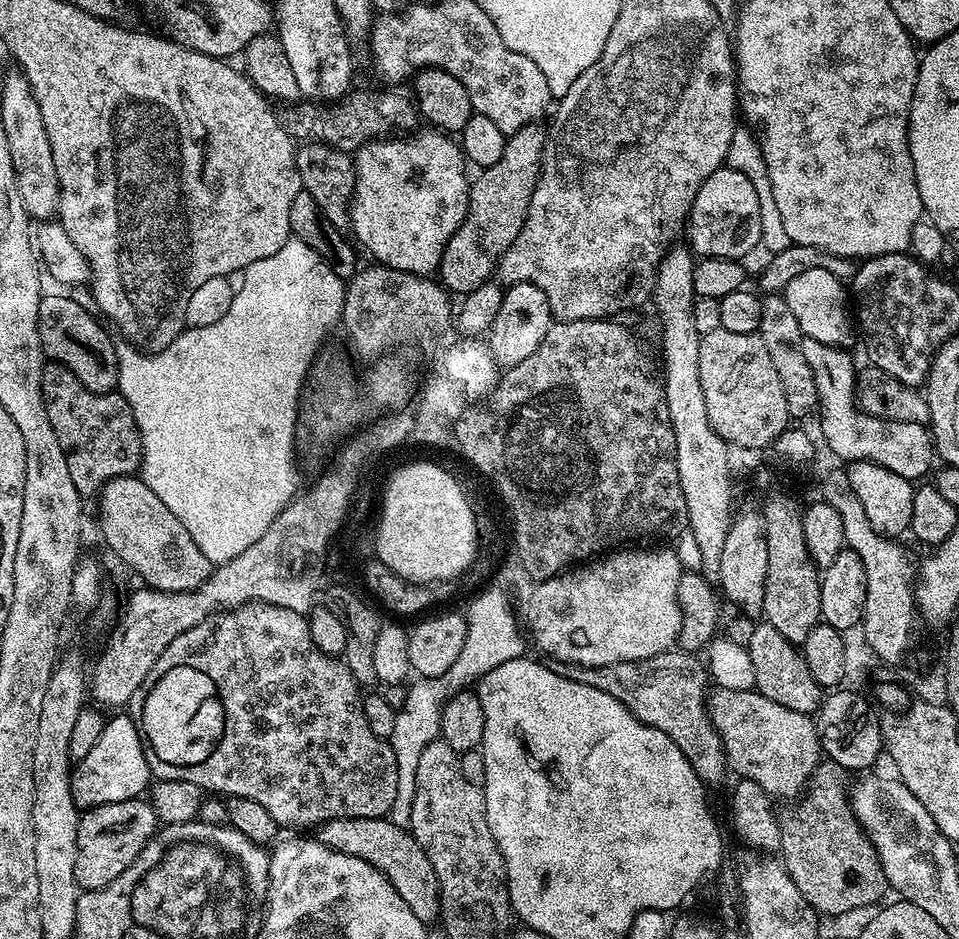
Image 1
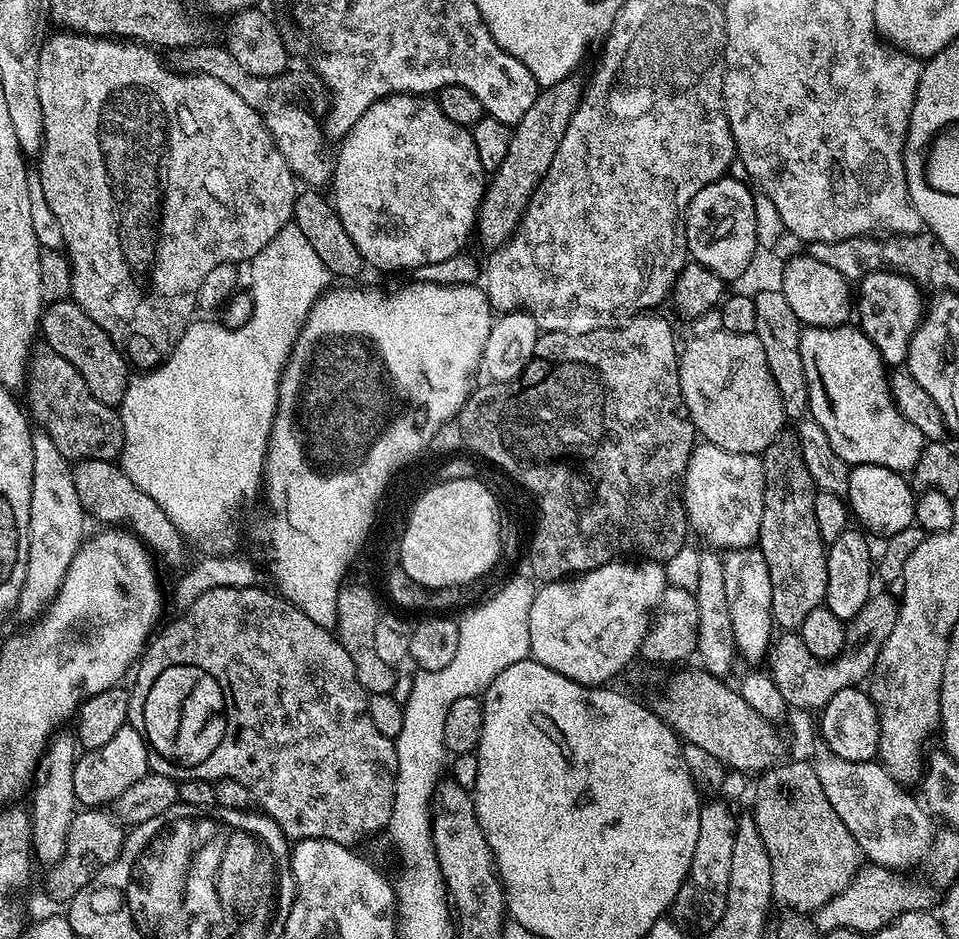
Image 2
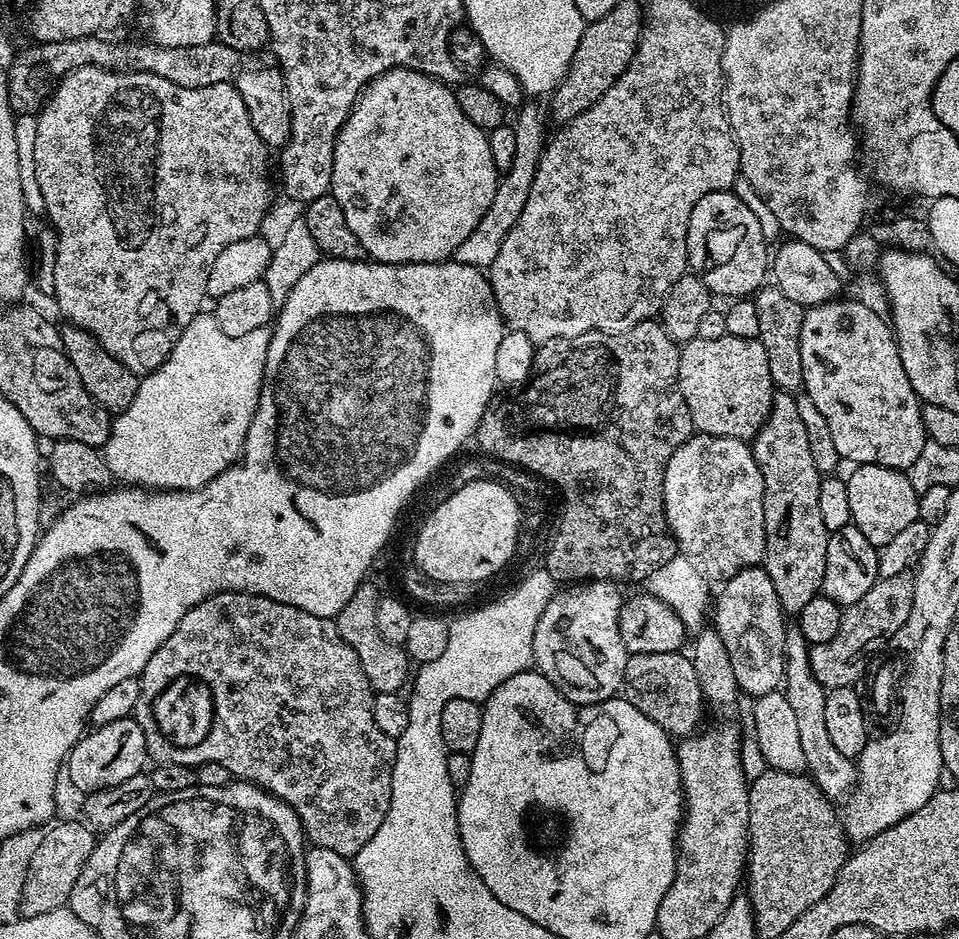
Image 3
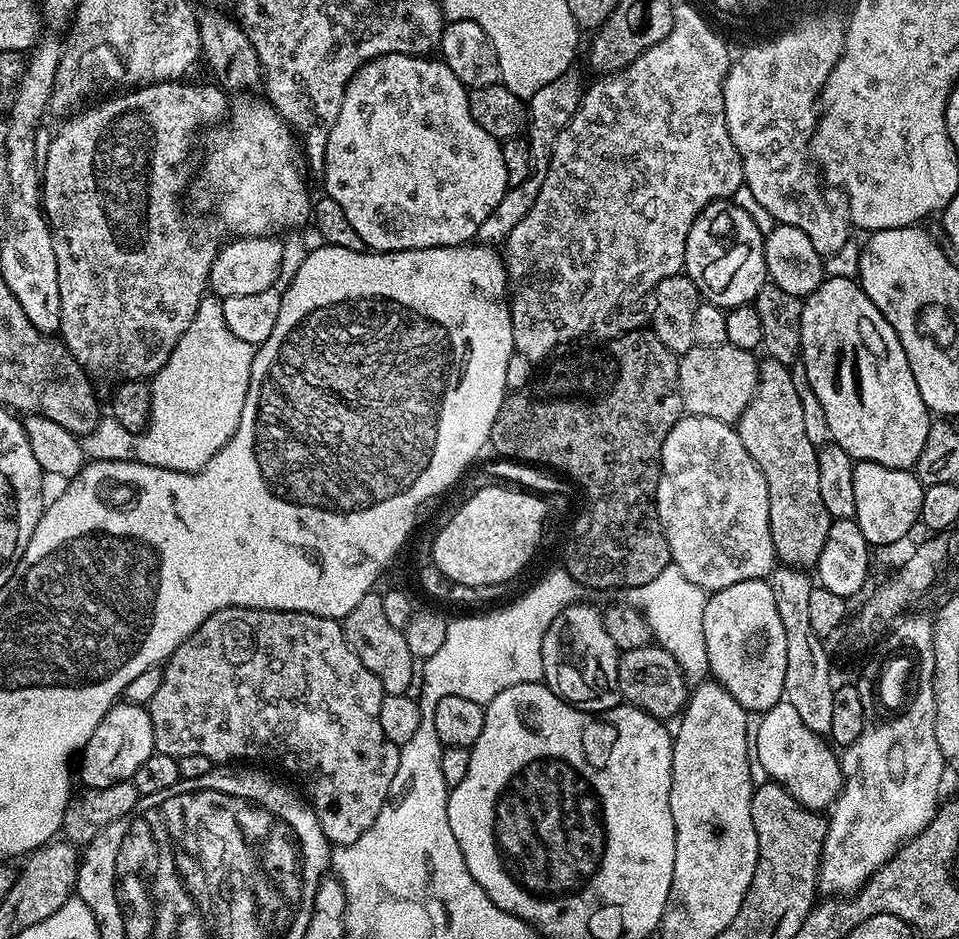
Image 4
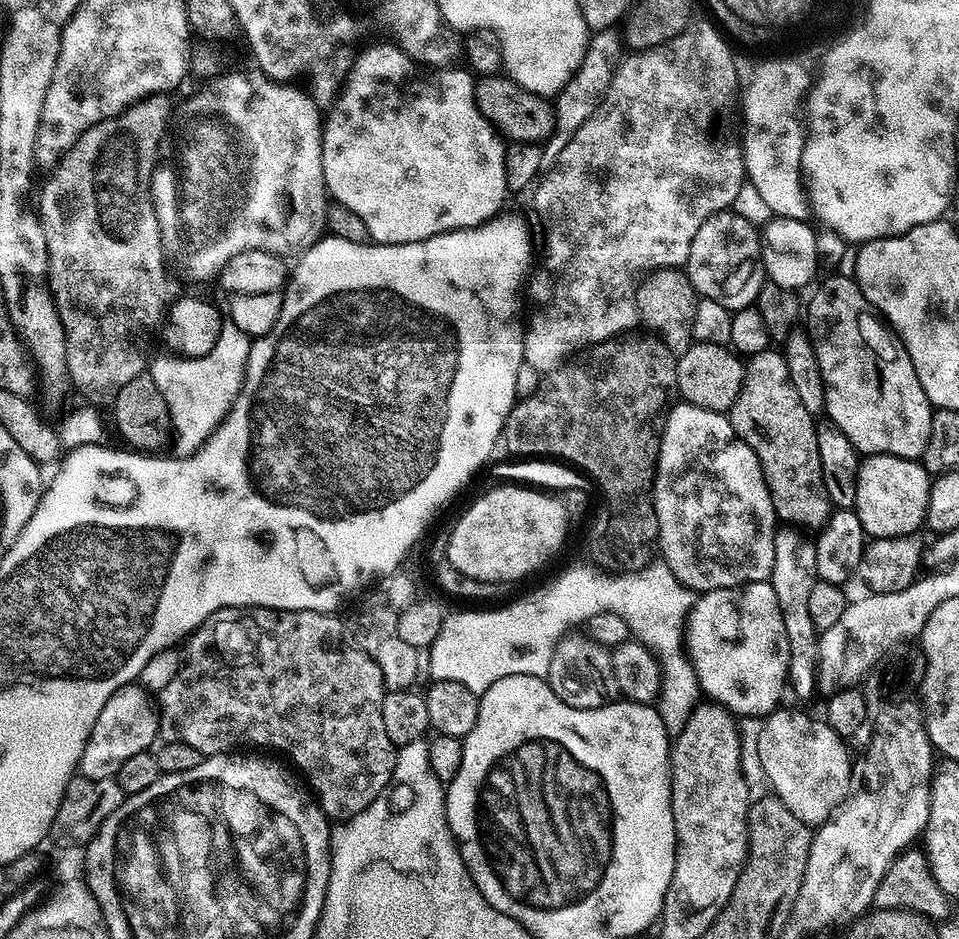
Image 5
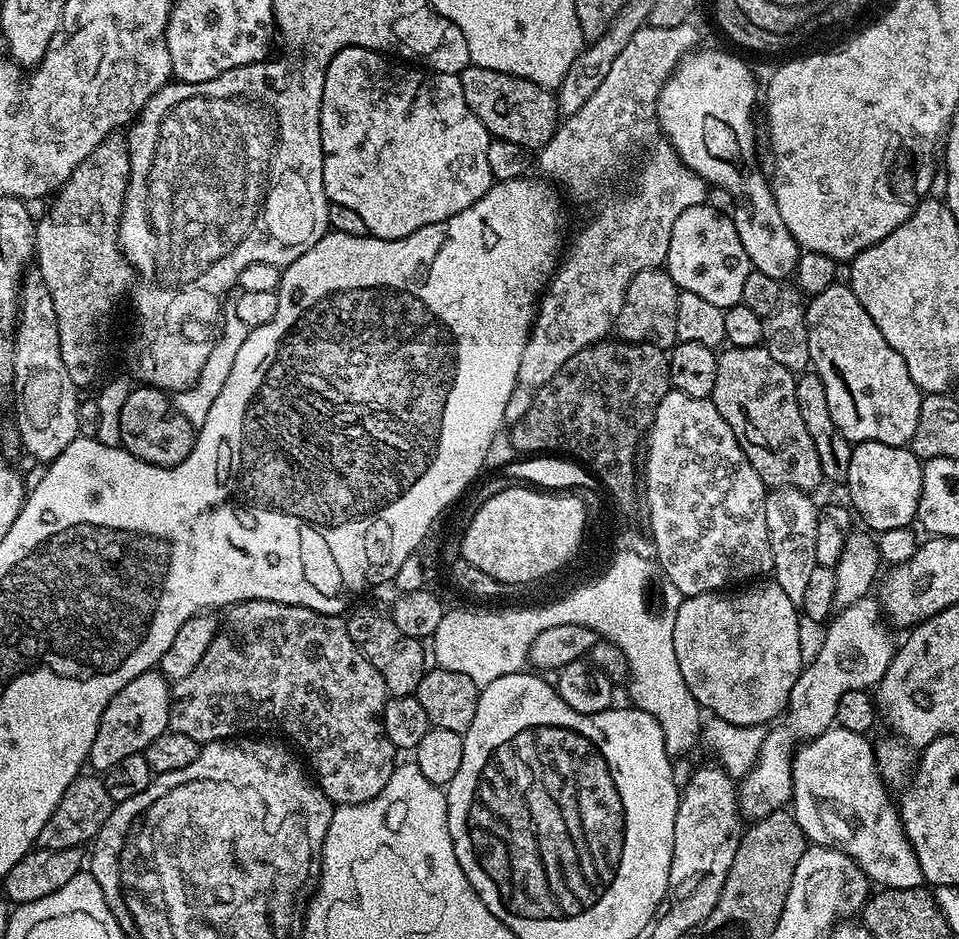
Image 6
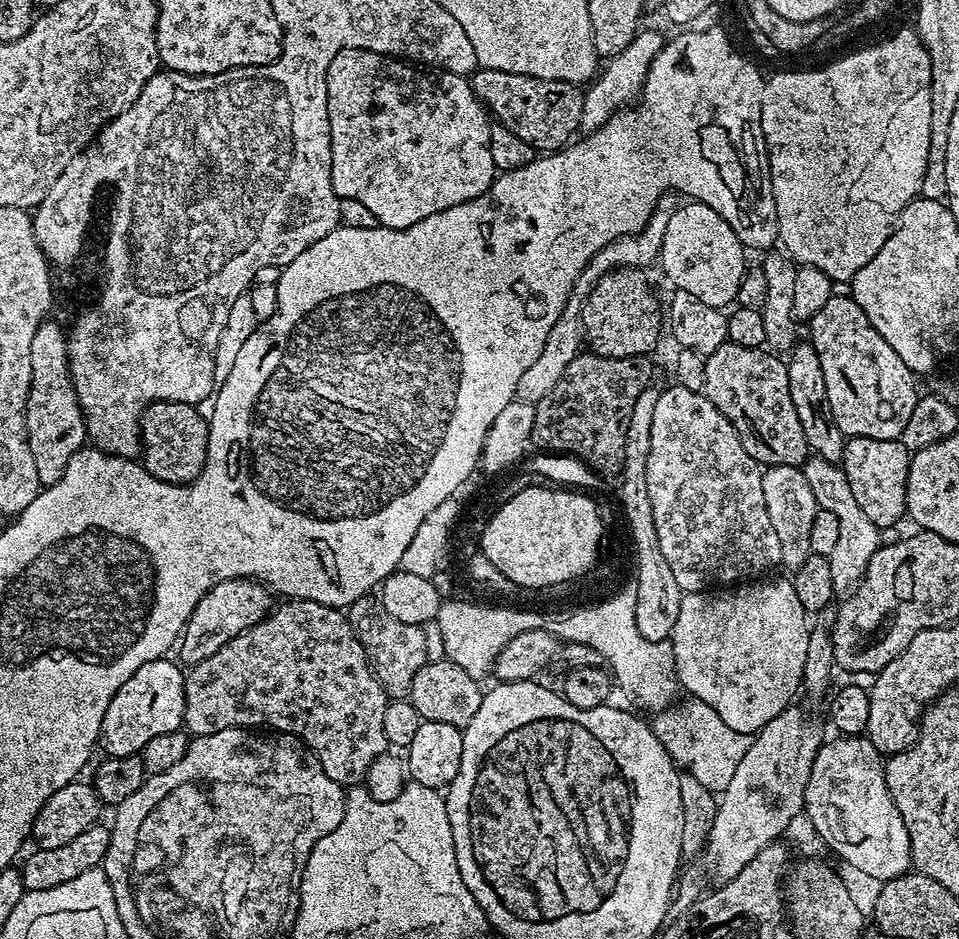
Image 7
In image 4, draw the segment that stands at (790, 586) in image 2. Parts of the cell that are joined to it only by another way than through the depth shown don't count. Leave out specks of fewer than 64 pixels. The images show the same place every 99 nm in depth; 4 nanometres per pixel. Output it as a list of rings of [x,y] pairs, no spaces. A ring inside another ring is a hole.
[[[767,358],[761,359],[759,365],[758,386],[734,427],[742,438],[742,446],[746,446],[750,458],[754,458],[766,478],[766,490],[770,498],[770,538],[774,542],[777,561],[797,570],[812,570],[822,554],[822,546],[826,546],[826,534],[830,534],[833,522],[832,515],[822,502],[818,486],[818,445],[810,442],[806,434],[802,402],[798,398],[798,390],[794,390],[791,367]]]

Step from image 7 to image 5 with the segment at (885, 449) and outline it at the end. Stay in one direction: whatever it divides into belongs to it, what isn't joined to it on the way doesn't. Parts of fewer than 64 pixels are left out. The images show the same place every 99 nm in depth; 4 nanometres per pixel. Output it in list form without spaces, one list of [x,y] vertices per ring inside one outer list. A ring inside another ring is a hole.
[[[865,455],[859,461],[856,470],[854,505],[858,522],[862,522],[865,537],[886,539],[919,533],[926,524],[931,489],[930,474],[920,460],[907,460],[897,456]]]

